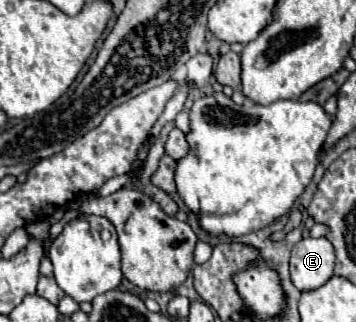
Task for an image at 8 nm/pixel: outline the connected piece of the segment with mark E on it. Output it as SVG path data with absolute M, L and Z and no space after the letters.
M304 237L292 249L290 275L300 291L322 287L334 275L334 247L326 237Z

